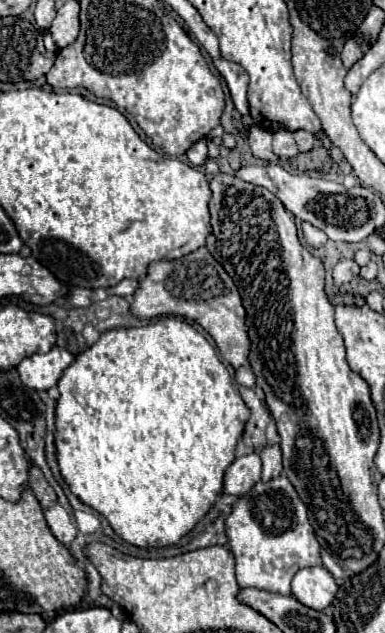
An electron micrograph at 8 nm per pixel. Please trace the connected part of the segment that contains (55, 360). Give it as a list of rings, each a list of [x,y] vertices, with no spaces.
[[[53,347],[49,353],[35,353],[27,359],[23,359],[17,367],[23,385],[37,389],[37,391],[47,391],[57,385],[59,377],[63,371],[75,361],[75,355],[69,353],[63,347]]]

